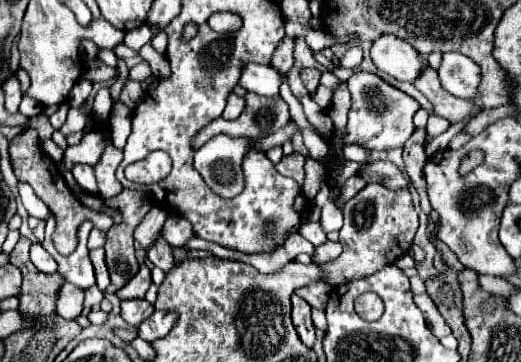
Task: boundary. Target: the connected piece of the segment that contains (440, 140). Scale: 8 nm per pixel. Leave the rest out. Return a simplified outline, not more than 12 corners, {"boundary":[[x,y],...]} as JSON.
{"boundary":[[472,117],[451,126],[425,146],[427,157],[447,149],[448,143]]}

